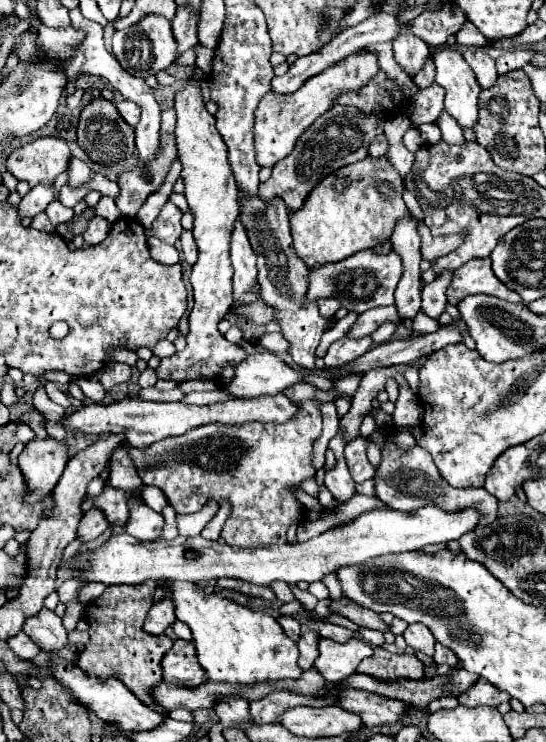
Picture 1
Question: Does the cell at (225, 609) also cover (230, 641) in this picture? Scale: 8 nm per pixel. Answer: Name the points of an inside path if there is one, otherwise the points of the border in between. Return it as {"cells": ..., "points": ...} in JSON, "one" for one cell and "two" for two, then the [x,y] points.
{"cells":"one","points":[[220,622]]}

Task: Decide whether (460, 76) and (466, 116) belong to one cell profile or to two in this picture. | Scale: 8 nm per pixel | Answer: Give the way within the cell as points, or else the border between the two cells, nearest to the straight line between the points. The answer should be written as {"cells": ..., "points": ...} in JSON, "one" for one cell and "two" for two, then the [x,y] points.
{"cells":"one","points":[[462,96]]}

